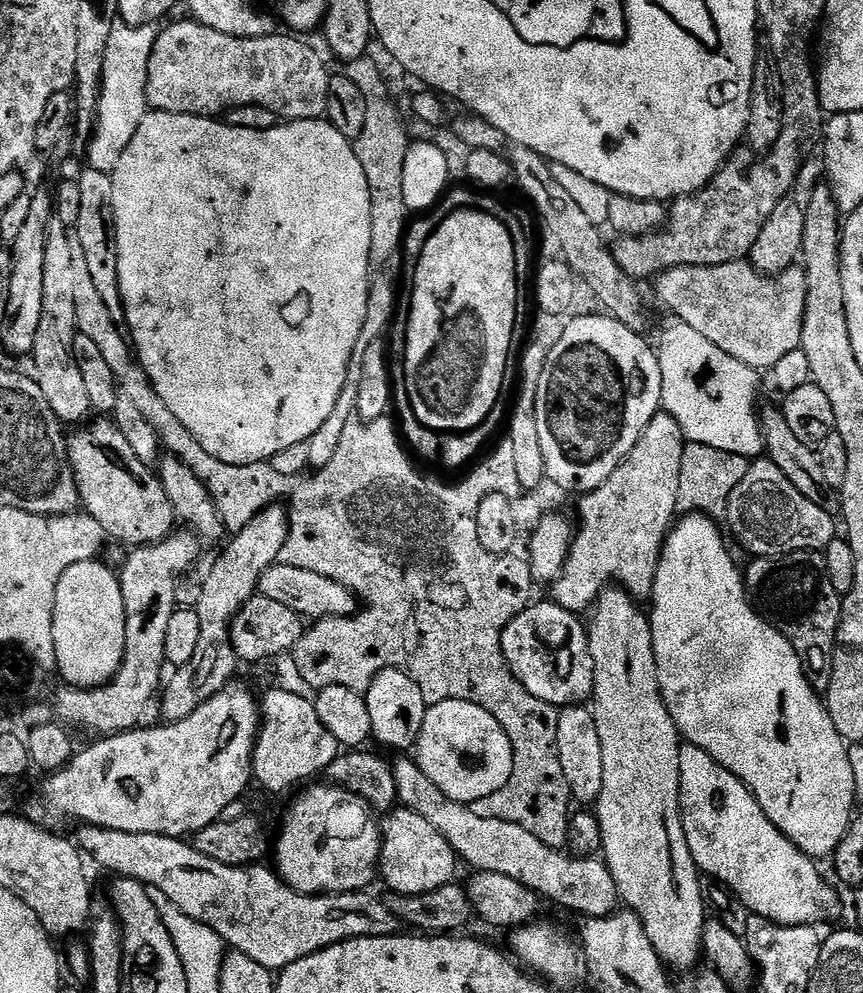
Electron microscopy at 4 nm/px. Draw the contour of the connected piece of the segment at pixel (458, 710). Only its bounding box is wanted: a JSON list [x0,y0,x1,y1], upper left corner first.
[414,700,514,806]

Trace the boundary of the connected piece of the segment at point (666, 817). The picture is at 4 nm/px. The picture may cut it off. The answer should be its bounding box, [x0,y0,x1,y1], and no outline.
[587,590,706,973]

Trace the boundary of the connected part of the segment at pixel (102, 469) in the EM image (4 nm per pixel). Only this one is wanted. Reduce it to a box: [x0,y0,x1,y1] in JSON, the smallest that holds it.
[67,419,178,546]

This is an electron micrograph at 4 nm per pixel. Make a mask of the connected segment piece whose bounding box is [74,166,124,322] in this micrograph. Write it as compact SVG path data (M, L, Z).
M85 167L85 172L78 176L80 185L78 191L82 194L82 211L78 214L78 222L74 229L74 239L82 242L82 254L86 254L86 266L90 269L90 279L94 281L94 286L101 294L103 301L106 302L107 309L114 316L117 322L123 321L124 303L122 294L118 286L118 246L116 245L116 219L112 213L112 199L114 198L114 186L112 177L102 170Z

